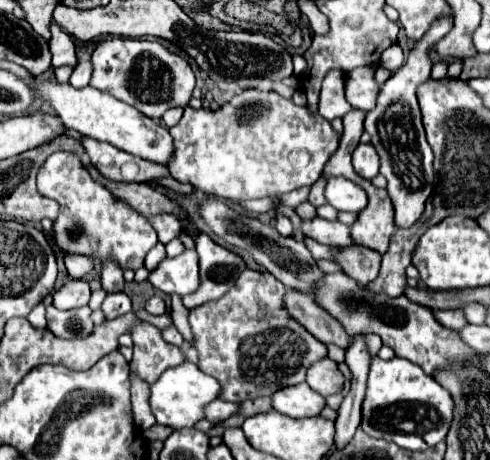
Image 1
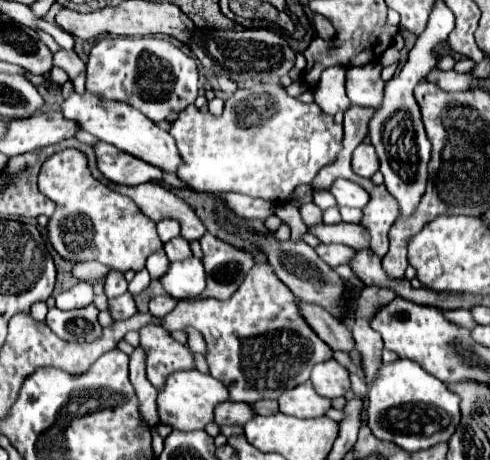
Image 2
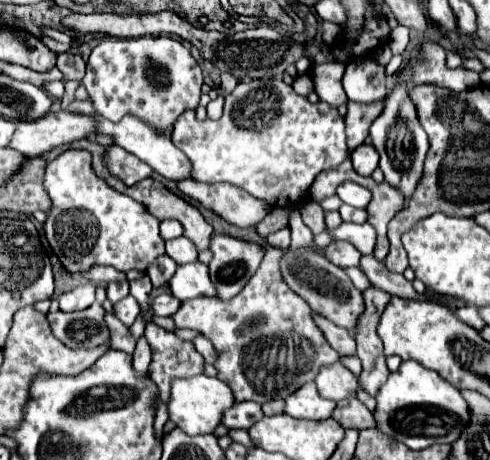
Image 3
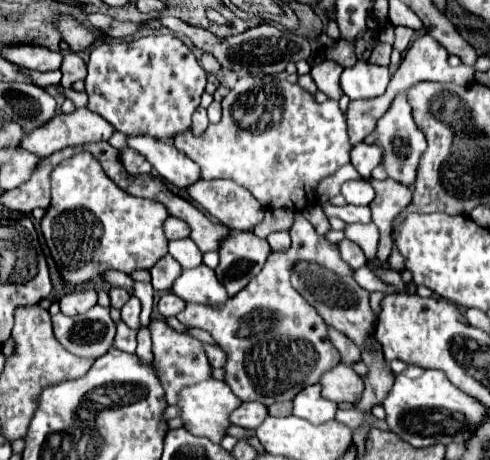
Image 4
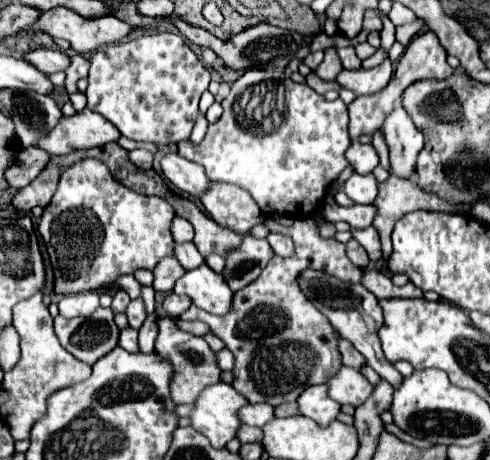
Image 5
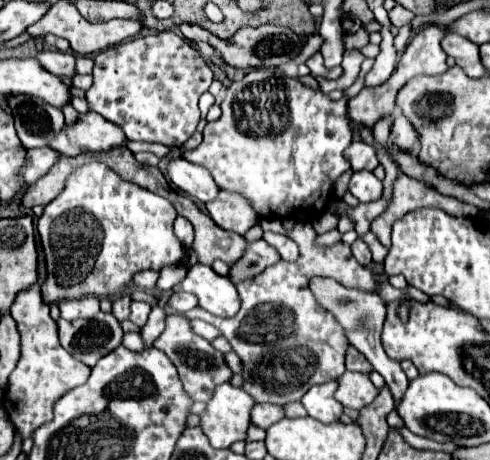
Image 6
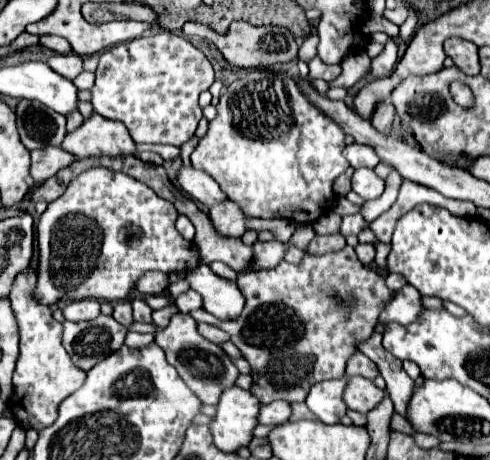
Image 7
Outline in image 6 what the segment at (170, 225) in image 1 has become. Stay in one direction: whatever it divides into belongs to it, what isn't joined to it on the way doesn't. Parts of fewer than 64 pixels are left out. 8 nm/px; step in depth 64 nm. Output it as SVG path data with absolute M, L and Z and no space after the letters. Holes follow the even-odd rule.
M178 216L178 218L176 218L176 222L174 222L174 234L176 234L176 238L178 238L184 246L192 246L194 228L192 228L192 224L190 224L184 216Z

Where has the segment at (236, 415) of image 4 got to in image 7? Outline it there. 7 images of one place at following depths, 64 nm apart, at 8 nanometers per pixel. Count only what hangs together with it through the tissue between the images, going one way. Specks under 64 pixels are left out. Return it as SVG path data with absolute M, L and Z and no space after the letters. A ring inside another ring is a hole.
M272 402L272 404L264 404L260 406L260 416L258 422L260 424L282 424L290 418L290 404L288 402Z

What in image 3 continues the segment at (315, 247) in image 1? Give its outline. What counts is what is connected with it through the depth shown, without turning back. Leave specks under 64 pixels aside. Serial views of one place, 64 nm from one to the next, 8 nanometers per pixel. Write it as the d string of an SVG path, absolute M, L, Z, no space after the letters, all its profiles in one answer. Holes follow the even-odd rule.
M332 242L332 244L328 244L328 246L324 248L324 254L326 254L326 258L328 258L332 264L336 264L336 266L340 266L340 268L358 266L360 256L362 256L362 254L360 254L356 248L352 248L352 244L348 244L348 242Z

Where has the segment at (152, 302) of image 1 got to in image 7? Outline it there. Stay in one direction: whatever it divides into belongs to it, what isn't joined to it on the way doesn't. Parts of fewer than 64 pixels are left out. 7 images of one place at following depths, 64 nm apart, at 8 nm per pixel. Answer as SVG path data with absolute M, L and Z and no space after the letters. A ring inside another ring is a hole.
M188 290L188 292L180 294L180 296L174 300L174 304L178 306L180 312L192 312L192 310L202 308L202 298L196 296L194 290Z

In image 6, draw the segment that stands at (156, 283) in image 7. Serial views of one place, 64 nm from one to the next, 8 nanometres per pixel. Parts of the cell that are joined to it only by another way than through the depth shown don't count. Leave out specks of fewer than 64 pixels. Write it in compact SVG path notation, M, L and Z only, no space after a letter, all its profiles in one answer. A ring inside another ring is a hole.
M138 272L134 276L134 284L144 290L154 290L156 280L158 280L158 272Z

